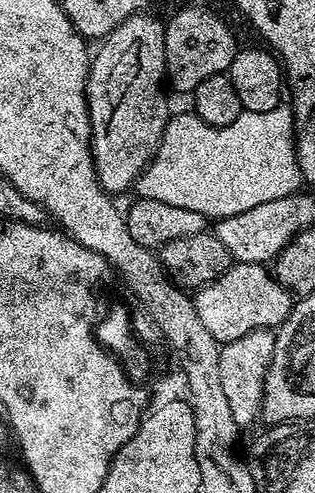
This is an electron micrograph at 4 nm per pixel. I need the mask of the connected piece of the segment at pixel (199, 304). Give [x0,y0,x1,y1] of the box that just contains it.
[193,262,292,344]

